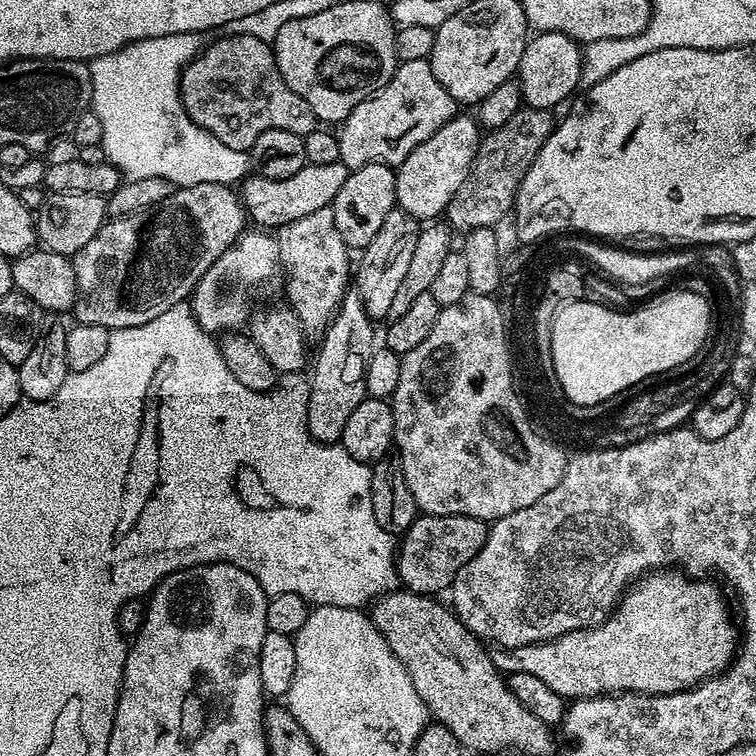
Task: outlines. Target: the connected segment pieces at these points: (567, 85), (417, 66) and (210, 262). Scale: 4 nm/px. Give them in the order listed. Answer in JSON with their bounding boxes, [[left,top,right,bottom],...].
[[518,32,584,109],[339,60,457,170],[72,182,246,329]]

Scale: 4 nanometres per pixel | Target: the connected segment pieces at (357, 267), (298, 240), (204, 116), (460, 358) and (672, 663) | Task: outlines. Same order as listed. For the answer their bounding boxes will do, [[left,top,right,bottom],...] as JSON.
[[354,207,421,322],[275,208,350,333],[180,35,318,152],[390,295,569,522],[491,570,738,698]]

